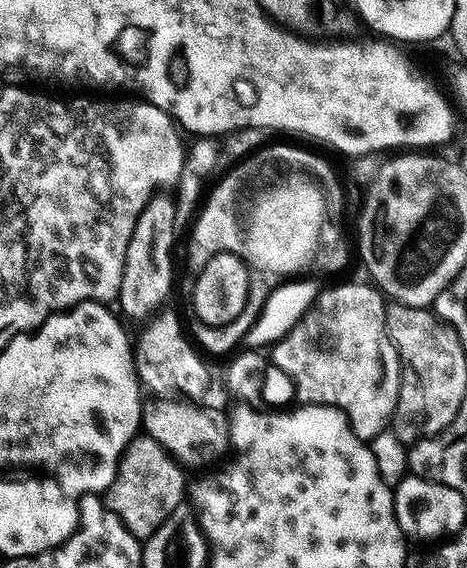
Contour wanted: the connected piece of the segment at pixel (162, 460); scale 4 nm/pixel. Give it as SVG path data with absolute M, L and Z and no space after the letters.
M148 435L134 436L122 451L115 479L111 479L103 494L105 508L117 516L133 537L144 539L155 535L155 531L159 531L159 527L163 527L174 516L173 512L180 507L181 501L183 505L187 477L181 472L182 466Z

